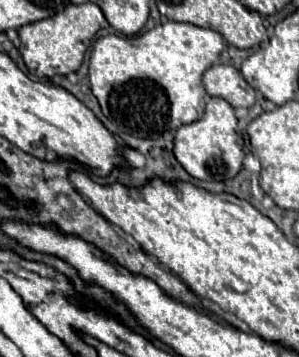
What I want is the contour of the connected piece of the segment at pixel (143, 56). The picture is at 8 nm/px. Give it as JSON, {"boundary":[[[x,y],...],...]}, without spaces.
{"boundary":[[[164,22],[164,24],[158,24],[156,28],[140,34],[140,36],[120,36],[116,34],[110,34],[104,37],[98,38],[94,42],[94,52],[90,52],[90,66],[88,66],[88,76],[90,76],[90,88],[94,92],[94,96],[98,98],[100,106],[102,106],[102,114],[124,134],[130,134],[130,136],[136,136],[136,138],[160,138],[162,132],[166,130],[176,130],[184,124],[190,124],[190,122],[196,122],[204,116],[204,86],[202,86],[202,74],[214,64],[214,60],[220,56],[224,48],[224,38],[210,30],[210,28],[198,28],[194,24],[186,24],[186,22]]]}

